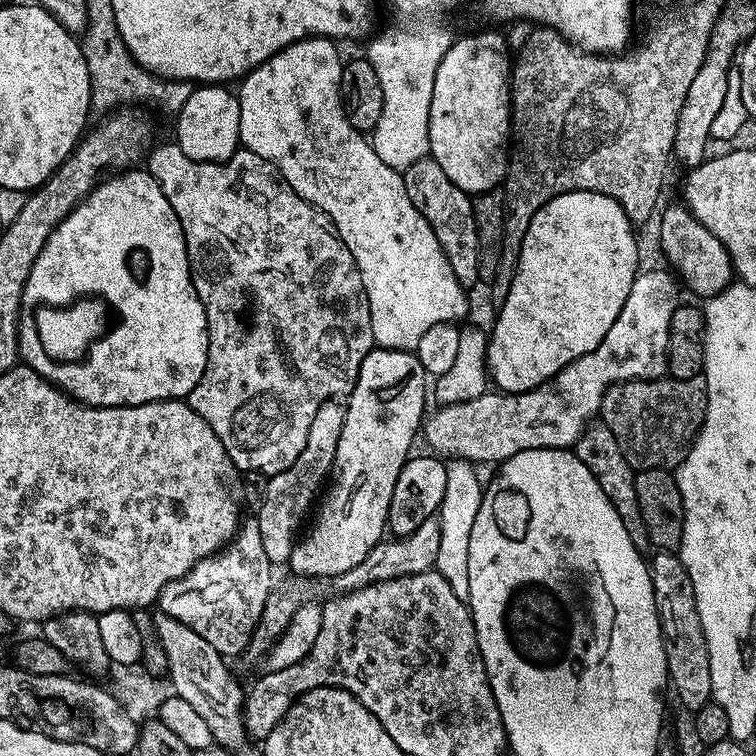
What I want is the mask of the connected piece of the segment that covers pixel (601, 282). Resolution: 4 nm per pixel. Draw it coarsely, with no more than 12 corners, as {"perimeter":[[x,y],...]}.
{"perimeter":[[614,198],[534,214],[487,375],[525,392],[590,354],[638,275]]}

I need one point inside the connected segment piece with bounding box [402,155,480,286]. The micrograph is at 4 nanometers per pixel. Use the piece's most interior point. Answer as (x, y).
(448, 208)

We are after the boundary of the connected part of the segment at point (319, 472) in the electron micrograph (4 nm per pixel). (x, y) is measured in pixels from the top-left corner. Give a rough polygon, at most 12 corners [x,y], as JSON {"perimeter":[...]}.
{"perimeter":[[345,405],[318,406],[306,446],[267,481],[262,550],[287,565],[342,438]]}

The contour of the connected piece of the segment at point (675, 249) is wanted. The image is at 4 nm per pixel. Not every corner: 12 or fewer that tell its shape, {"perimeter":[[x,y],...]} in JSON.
{"perimeter":[[677,202],[661,211],[660,248],[707,298],[733,281],[721,240]]}

